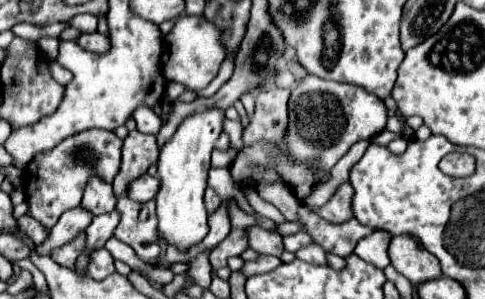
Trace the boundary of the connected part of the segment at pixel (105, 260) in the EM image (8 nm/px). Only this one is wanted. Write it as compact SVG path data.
M97 249L91 255L91 263L87 267L87 275L93 279L105 279L107 275L115 273L115 265L113 265L113 257L107 249Z

